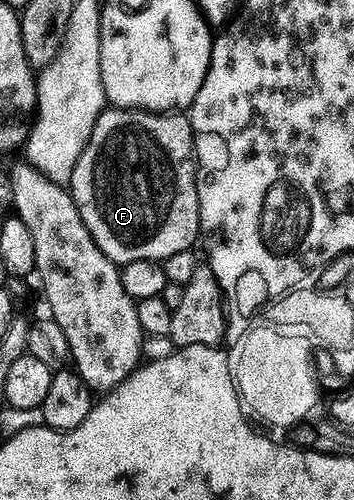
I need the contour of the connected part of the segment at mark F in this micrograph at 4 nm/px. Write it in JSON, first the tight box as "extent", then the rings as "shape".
{"extent":[68,107,200,267],"shape":[[[107,107],[102,110],[100,116],[96,119],[96,127],[92,127],[92,135],[88,139],[88,143],[84,147],[84,151],[80,155],[80,159],[76,163],[76,171],[72,171],[72,179],[68,186],[70,193],[74,197],[76,207],[80,211],[80,219],[84,219],[84,227],[88,227],[88,231],[92,235],[92,239],[96,243],[96,247],[100,247],[100,251],[108,259],[112,259],[115,265],[121,267],[132,263],[132,259],[148,259],[149,261],[165,262],[166,257],[174,257],[177,253],[182,253],[194,240],[199,240],[200,226],[198,223],[198,182],[196,180],[196,158],[194,156],[194,129],[190,126],[190,118],[185,112],[171,111],[169,113],[147,113],[145,109],[120,109],[117,107]]]}

